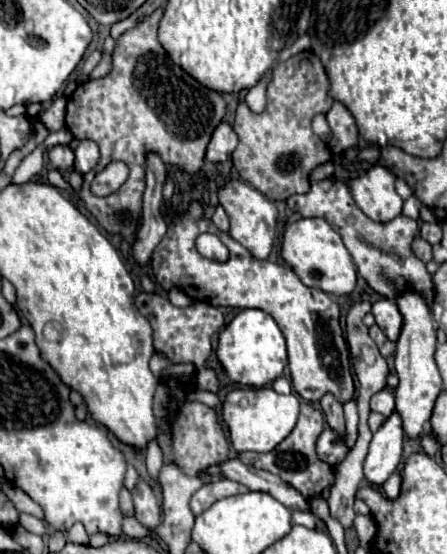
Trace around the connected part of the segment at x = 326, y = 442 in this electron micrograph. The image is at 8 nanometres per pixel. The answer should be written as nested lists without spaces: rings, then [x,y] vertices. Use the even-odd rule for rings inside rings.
[[[326,427],[322,431],[322,435],[318,437],[318,443],[316,443],[316,451],[318,451],[318,457],[322,461],[326,461],[328,465],[336,467],[340,461],[344,461],[344,457],[348,455],[348,445],[346,445],[346,431],[344,433],[338,433],[334,431],[332,427]]]

